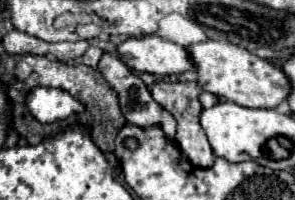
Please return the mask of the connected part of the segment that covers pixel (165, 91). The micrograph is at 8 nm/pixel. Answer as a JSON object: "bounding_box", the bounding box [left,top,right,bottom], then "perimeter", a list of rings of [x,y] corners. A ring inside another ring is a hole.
{"bounding_box":[151,82,215,166],"perimeter":[[[157,82],[151,88],[151,96],[157,104],[161,104],[165,110],[169,110],[173,114],[173,118],[177,120],[177,136],[175,142],[181,148],[181,152],[195,164],[195,166],[211,166],[215,156],[213,150],[199,126],[199,112],[201,112],[201,104],[197,100],[199,96],[199,86],[197,82]]]}

